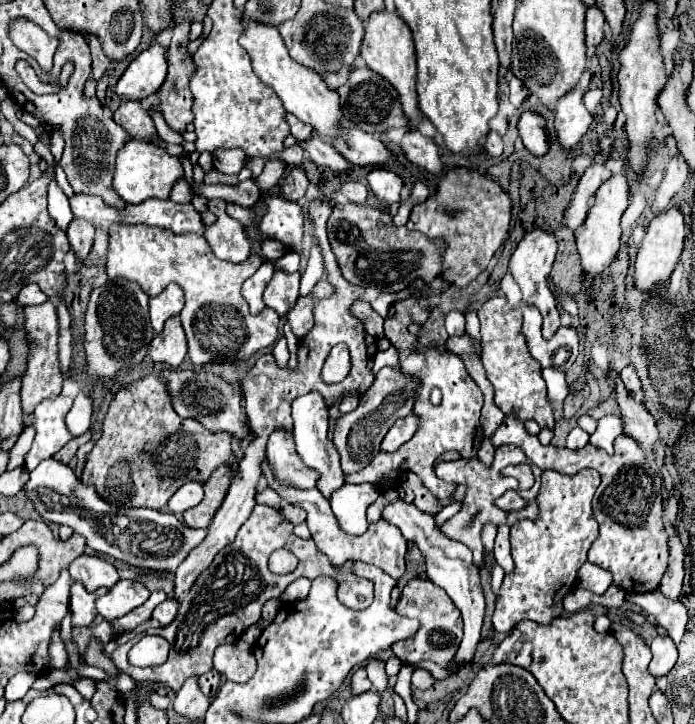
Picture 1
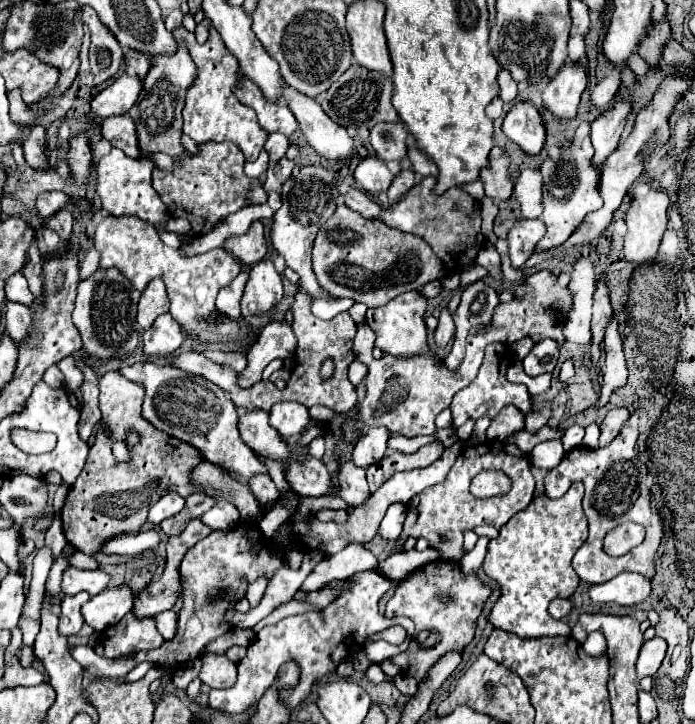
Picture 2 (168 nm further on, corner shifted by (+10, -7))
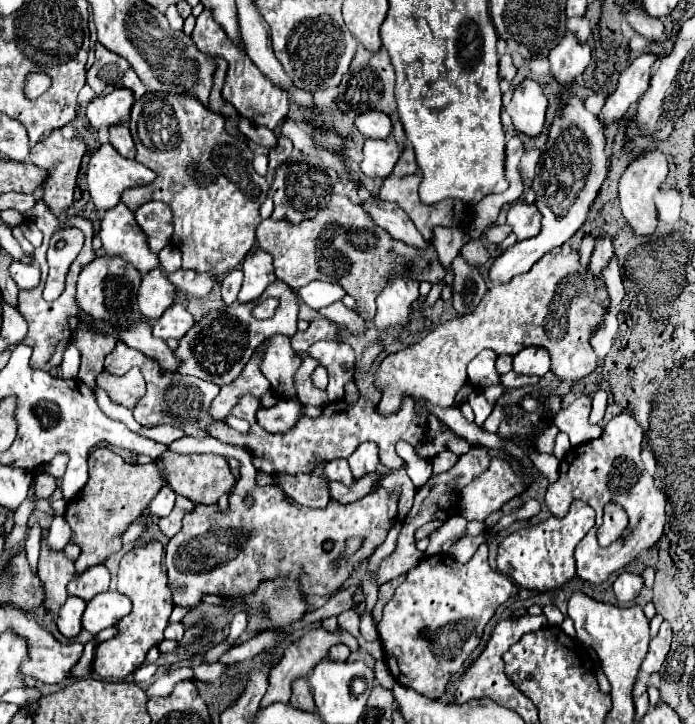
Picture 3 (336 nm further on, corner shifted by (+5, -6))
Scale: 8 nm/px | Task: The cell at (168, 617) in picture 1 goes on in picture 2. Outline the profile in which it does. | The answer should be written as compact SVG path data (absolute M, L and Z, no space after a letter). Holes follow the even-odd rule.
M173 610L157 614L155 622L157 622L157 630L165 640L171 640L177 634L177 614Z

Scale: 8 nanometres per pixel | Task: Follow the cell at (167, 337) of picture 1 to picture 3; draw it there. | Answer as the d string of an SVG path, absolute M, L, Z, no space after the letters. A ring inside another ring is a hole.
M176 303L164 311L164 315L152 323L152 335L160 339L182 339L186 331L194 325L192 315L184 309L184 305Z

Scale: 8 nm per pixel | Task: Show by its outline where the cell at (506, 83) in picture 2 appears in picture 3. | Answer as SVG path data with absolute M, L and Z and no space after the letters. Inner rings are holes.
M504 55L504 57L500 59L500 77L510 83L510 81L516 77L516 71L518 71L518 69L514 67L512 57L510 57L510 55Z

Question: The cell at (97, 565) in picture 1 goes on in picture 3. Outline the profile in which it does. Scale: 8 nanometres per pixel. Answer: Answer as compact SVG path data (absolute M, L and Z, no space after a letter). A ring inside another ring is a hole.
M96 565L76 575L68 585L68 593L82 597L84 601L90 601L94 595L108 591L108 585L110 585L110 571L104 565Z

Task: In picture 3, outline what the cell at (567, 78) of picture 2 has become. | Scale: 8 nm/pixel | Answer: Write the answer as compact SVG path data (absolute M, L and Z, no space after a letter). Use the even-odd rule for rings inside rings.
M566 33L562 41L550 51L550 73L562 87L572 87L576 77L582 75L590 63L590 47L576 41Z

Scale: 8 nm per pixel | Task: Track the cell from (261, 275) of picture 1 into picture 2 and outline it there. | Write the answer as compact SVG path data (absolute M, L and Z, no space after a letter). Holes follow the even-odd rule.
M243 268L241 274L237 274L237 278L229 286L219 290L219 294L217 294L217 310L221 314L227 314L231 318L239 318L241 316L239 302L241 302L247 278L249 278L249 272L247 272L247 268Z

